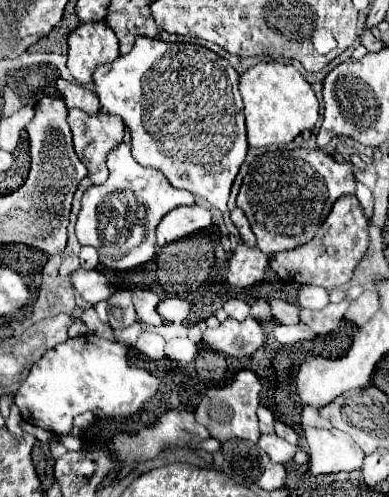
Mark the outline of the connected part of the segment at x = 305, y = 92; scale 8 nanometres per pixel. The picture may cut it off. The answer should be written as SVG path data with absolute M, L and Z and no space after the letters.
M259 62L239 78L239 90L245 102L247 140L251 148L289 144L303 130L313 130L317 122L319 102L313 94L313 88L303 78L303 74L291 64Z

